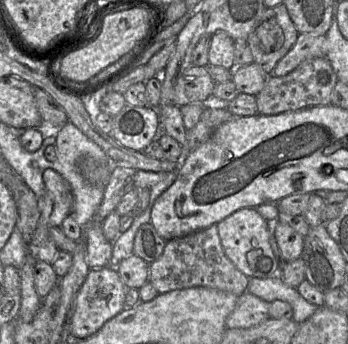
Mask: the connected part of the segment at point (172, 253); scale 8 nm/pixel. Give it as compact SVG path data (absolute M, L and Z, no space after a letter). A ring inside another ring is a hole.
M212 225L185 237L166 241L160 257L150 263L148 282L158 294L192 287L208 287L239 296L247 291L249 277L226 257L217 225Z

